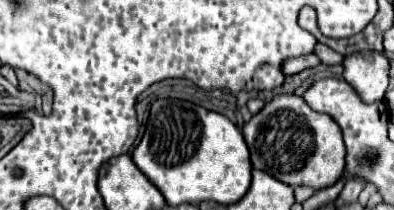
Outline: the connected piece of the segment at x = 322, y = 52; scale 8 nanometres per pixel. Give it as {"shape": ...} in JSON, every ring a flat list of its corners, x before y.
{"shape":[[317,44,315,46,315,54,319,56,319,60,323,64,341,64,343,62,343,56,339,52,335,52,333,48,325,46,325,44]]}

